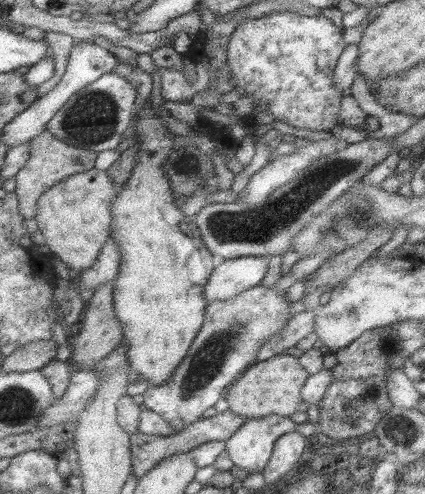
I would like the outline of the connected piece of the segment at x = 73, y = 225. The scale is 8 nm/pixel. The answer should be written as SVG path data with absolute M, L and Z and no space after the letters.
M93 167L61 179L43 192L36 202L34 219L37 220L38 227L45 238L45 244L50 249L51 254L59 257L68 265L68 268L73 268L73 270L84 271L91 268L95 264L101 249L110 238L113 220L110 211L111 203L114 202L121 189L122 186L112 184L112 180L106 171L97 170L97 168Z

